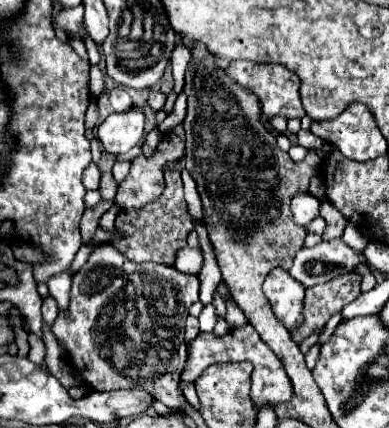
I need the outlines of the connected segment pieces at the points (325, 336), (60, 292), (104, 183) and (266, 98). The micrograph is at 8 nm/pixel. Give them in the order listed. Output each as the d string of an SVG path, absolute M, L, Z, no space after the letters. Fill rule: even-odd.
M341 312L336 313L333 318L329 319L318 341L319 344L324 345L330 339L340 321L342 321Z
M55 275L49 279L49 293L57 301L57 307L61 313L67 311L67 301L69 301L69 287L71 287L71 275Z
M103 171L101 173L101 185L99 185L99 193L103 199L107 201L113 201L115 199L115 193L117 193L117 181L113 179L113 173L111 171Z
M235 61L229 65L227 75L239 81L239 85L249 87L259 97L261 109L267 117L273 117L273 115L285 115L287 119L305 117L301 97L299 97L299 77L293 71L285 69L283 65L261 65L253 61Z

